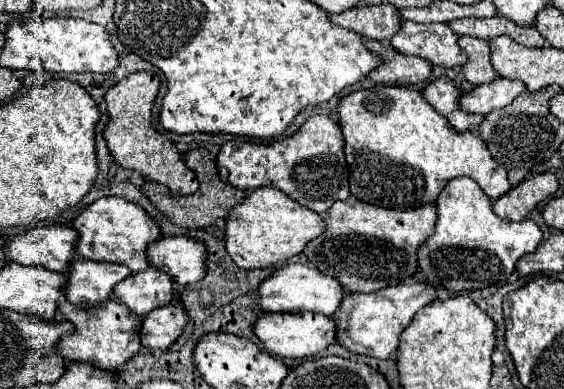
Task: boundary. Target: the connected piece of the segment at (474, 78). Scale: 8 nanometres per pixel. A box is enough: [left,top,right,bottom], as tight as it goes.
[457,37,497,85]

